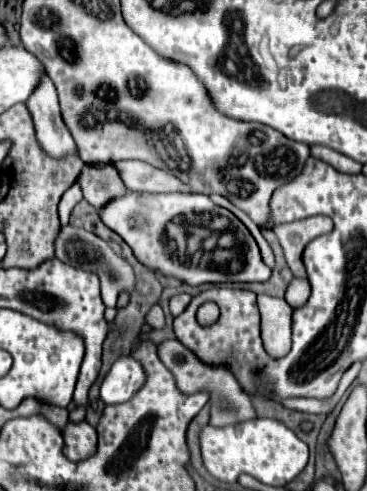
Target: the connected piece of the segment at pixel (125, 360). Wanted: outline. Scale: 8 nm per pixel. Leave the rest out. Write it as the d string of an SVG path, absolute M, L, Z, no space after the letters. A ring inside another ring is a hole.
M121 356L109 370L101 386L101 400L105 404L127 402L145 382L141 364L133 356Z

